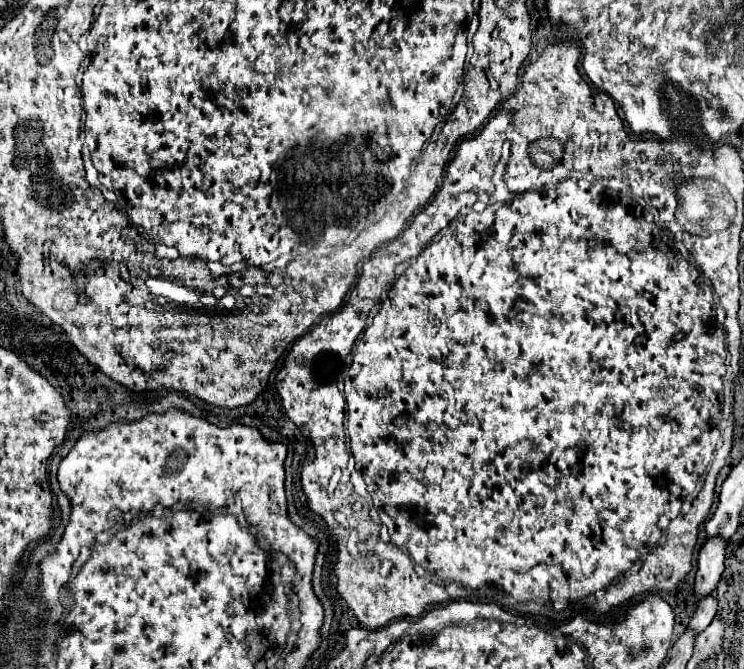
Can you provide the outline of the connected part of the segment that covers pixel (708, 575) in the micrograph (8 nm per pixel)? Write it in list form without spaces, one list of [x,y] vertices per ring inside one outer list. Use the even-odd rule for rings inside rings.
[[[714,536],[714,538],[706,540],[706,544],[702,546],[700,556],[698,556],[696,584],[694,584],[696,598],[702,598],[702,596],[708,596],[710,592],[714,592],[714,588],[724,572],[726,546],[728,546],[728,540],[722,540],[722,536]]]

